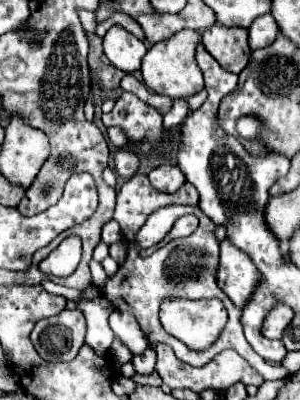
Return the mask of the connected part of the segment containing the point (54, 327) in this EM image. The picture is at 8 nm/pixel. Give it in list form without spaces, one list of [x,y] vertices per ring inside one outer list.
[[[78,309],[40,319],[32,343],[44,361],[72,361],[85,343],[86,320]]]

